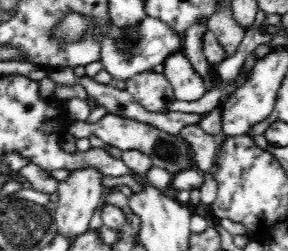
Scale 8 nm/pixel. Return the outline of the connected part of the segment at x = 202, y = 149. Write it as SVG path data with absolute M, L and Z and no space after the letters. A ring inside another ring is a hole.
M188 125L179 134L189 143L192 149L194 169L202 175L207 172L214 163L214 156L218 145L213 136L209 136L198 125Z

